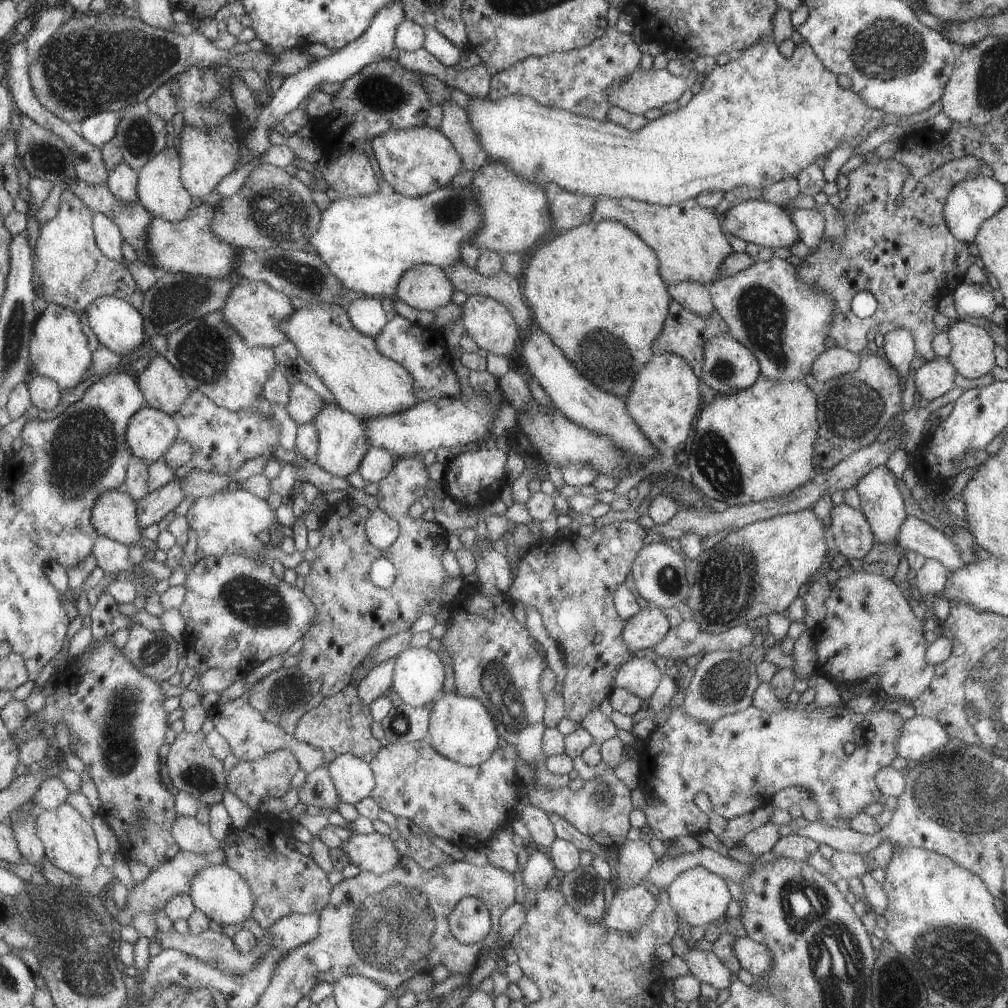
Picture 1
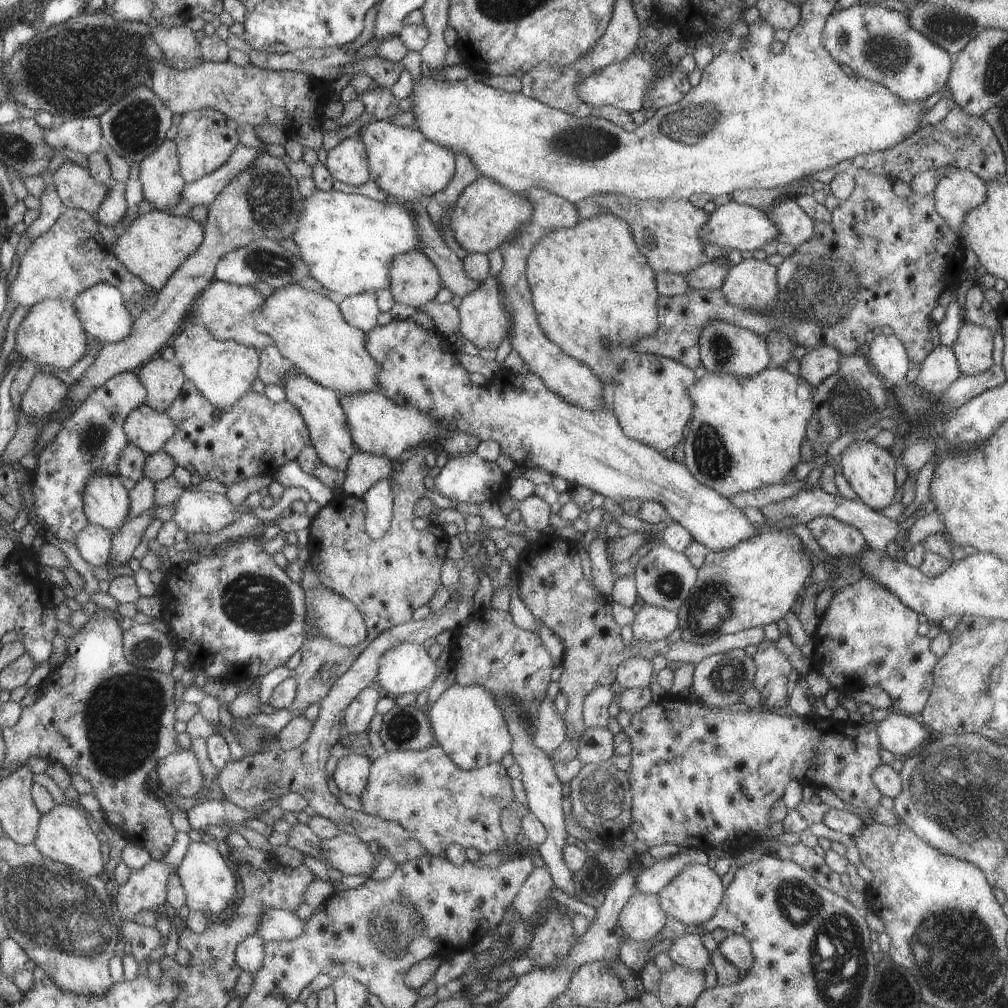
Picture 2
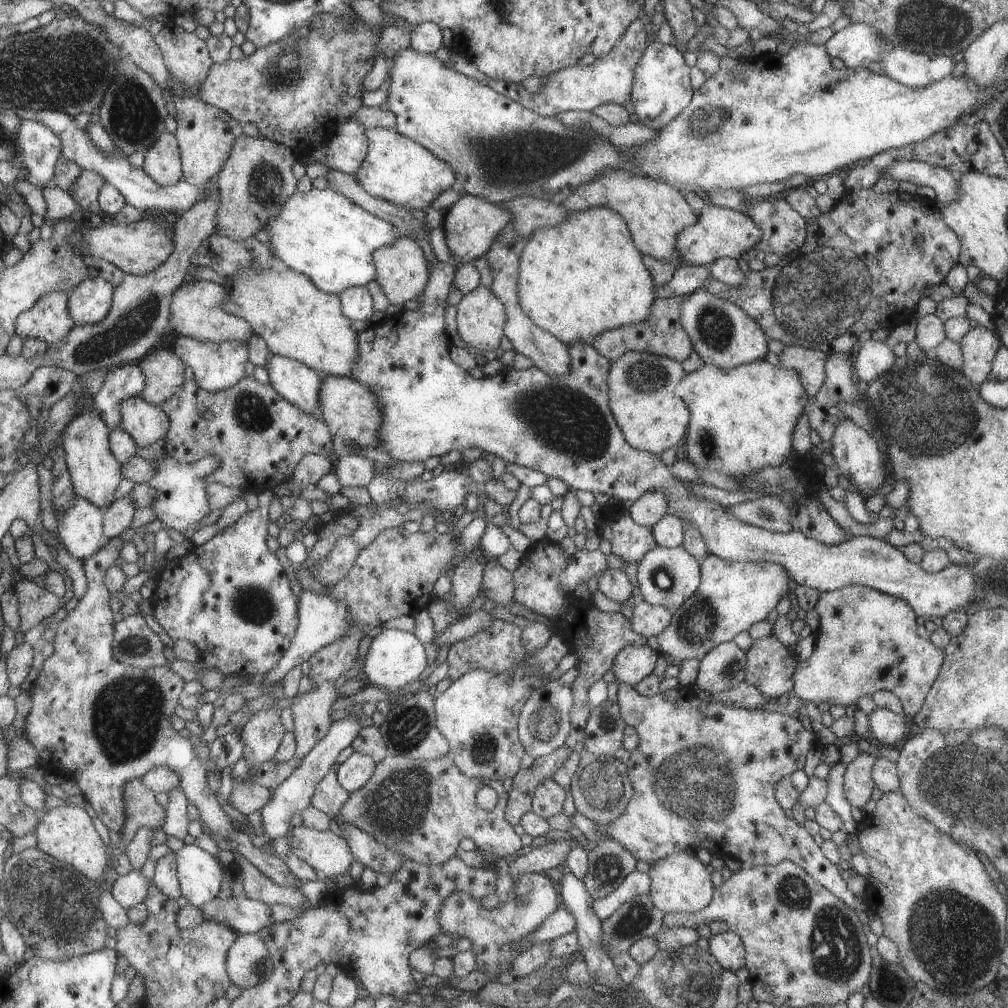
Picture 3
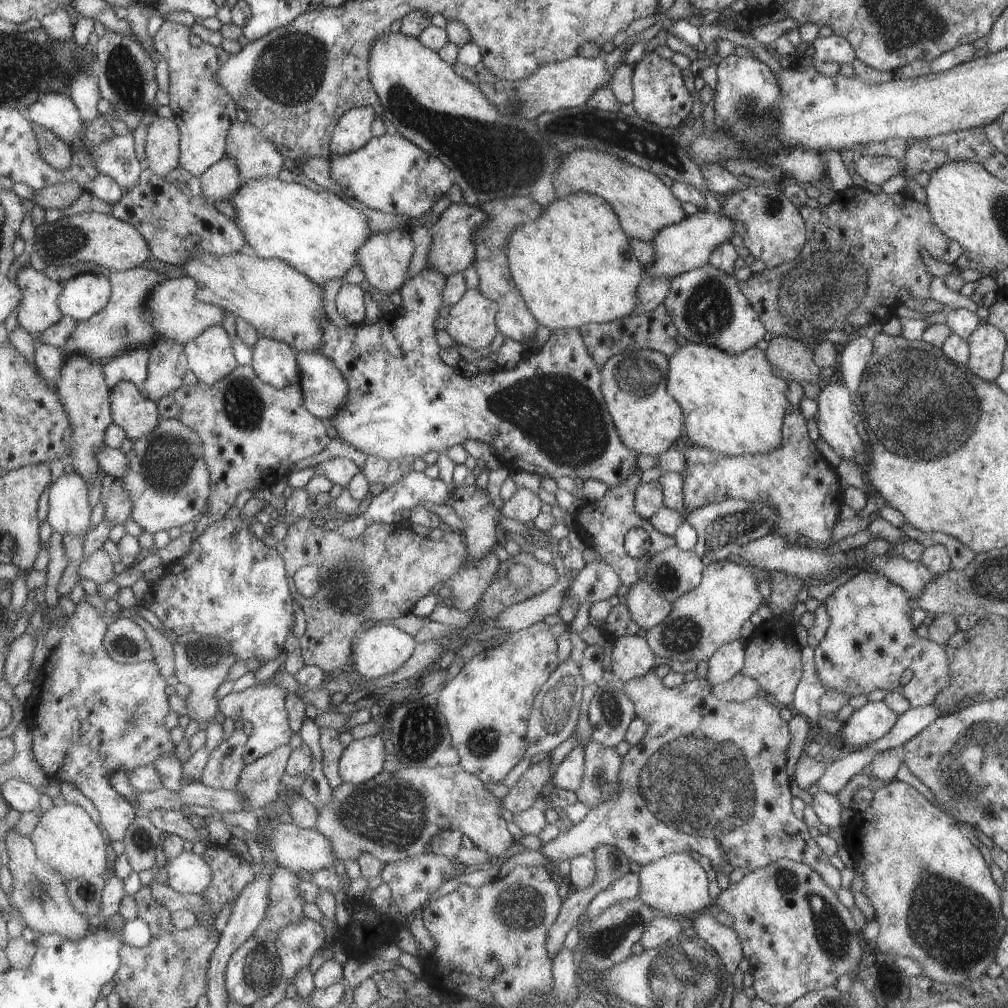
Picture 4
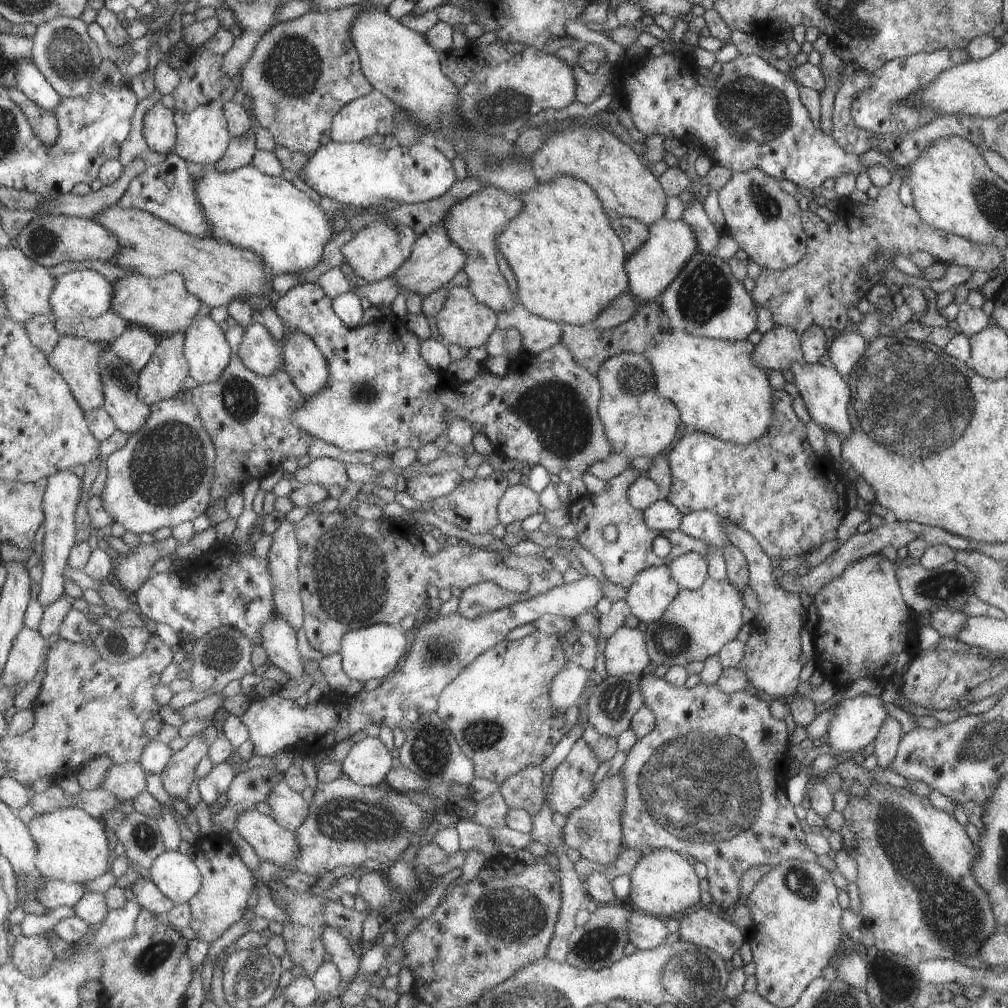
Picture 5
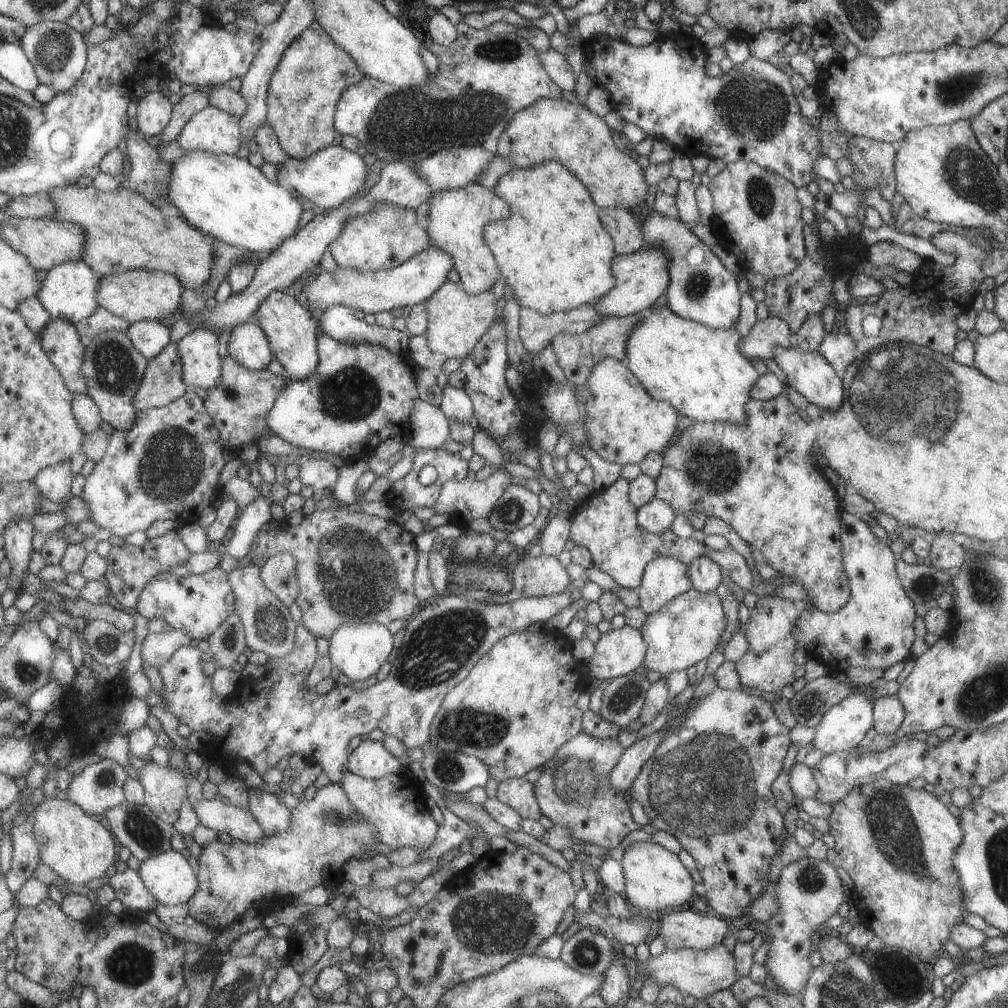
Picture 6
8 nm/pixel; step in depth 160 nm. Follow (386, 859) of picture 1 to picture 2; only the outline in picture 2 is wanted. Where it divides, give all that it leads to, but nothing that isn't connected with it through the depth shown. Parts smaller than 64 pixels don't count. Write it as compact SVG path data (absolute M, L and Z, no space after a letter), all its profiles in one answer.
M339 833L329 840L319 840L318 844L321 856L342 876L361 874L370 877L381 860L379 854L369 852L367 842L346 833Z

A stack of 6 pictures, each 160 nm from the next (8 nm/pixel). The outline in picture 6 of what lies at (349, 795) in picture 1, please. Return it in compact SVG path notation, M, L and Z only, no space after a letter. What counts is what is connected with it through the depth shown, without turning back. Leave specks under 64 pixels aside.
M360 741L347 757L345 770L366 779L379 778L401 770L399 762L383 748L380 742Z

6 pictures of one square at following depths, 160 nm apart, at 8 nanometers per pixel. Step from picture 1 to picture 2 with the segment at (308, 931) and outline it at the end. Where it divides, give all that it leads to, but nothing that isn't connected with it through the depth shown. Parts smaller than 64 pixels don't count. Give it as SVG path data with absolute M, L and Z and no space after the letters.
M267 908L259 920L256 934L264 941L279 942L279 940L293 940L303 934L305 919L301 920L292 912L282 909Z

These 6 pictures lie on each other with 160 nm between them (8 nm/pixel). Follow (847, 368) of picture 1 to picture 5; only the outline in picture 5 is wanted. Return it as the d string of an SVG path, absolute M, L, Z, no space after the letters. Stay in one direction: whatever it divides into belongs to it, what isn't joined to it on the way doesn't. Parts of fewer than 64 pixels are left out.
M774 324L761 335L759 343L751 352L750 360L765 371L780 372L789 370L791 364L805 363L799 334L788 326Z

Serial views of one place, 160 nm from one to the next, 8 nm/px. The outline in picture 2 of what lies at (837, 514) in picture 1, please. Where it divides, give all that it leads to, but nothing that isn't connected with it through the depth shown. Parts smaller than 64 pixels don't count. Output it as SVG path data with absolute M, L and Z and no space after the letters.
M817 516L805 524L817 544L830 557L853 558L869 548L867 540L855 526L843 524L831 516Z

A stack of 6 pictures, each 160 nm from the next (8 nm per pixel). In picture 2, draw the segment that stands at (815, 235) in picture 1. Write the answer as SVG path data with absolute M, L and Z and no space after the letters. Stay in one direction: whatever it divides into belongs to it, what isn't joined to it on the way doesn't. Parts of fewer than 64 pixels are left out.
M784 197L766 214L779 228L779 234L772 241L775 244L787 243L797 247L814 235L814 221L795 204L793 197Z

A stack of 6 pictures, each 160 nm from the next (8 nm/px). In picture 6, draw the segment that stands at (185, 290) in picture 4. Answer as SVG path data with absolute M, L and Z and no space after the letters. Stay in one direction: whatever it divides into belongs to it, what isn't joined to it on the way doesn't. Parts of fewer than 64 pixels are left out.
M143 269L128 270L116 275L102 277L98 286L98 303L109 309L114 315L126 318L131 324L137 321L154 321L169 318L173 312L179 314L182 306L182 296L185 292L183 283L178 276L164 271Z

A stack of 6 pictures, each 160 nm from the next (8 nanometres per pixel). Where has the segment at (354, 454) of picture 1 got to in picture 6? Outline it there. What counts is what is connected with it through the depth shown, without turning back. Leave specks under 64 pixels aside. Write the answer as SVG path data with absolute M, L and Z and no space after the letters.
M244 322L235 325L228 334L226 345L229 356L252 371L267 368L272 352L266 334L258 326Z

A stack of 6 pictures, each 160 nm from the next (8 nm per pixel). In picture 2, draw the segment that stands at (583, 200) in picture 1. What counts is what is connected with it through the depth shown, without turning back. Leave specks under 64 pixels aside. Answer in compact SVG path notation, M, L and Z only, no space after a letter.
M529 188L522 194L527 196L527 200L534 205L534 215L531 220L502 244L499 244L499 252L503 257L503 267L497 276L497 284L500 290L503 290L502 307L507 313L510 313L513 334L510 338L510 346L523 363L527 365L528 370L541 378L543 385L551 392L557 393L563 400L577 408L586 409L587 412L599 412L609 406L609 389L603 386L602 382L595 377L593 370L587 369L581 361L563 353L549 337L543 333L538 324L538 316L534 310L534 304L531 301L530 288L525 282L526 265L525 258L527 252L533 250L539 239L547 236L549 232L558 229L572 228L578 224L579 212L574 203L563 199L562 197L541 188Z

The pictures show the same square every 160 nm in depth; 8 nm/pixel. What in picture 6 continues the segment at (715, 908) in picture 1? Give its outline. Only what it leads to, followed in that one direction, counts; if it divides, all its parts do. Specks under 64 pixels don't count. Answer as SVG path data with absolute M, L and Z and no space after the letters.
M632 841L620 860L624 876L624 898L639 910L664 914L683 906L693 894L693 880L676 854L651 841Z

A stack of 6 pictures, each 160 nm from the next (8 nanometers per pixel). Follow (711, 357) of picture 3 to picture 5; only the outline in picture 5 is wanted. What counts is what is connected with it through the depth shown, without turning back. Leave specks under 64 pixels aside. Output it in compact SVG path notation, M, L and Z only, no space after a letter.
M699 250L694 252L658 299L661 301L663 314L669 319L671 329L730 341L743 340L755 330L755 308L741 282L737 282L729 272L727 262Z

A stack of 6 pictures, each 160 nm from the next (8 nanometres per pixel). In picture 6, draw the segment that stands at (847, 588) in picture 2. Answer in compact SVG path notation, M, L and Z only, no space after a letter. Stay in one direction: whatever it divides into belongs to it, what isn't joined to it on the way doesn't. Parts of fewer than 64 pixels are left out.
M843 511L841 525L842 569L849 580L850 598L834 613L824 613L815 608L812 611L800 610L792 626L791 634L797 648L803 649L807 656L825 665L829 674L841 675L848 666L862 666L884 671L909 654L911 642L915 638L913 636L913 620L915 620L913 601L906 595L898 579L897 569L893 564L893 554L889 547L885 546L881 539L877 540L871 534L871 530L851 513Z

